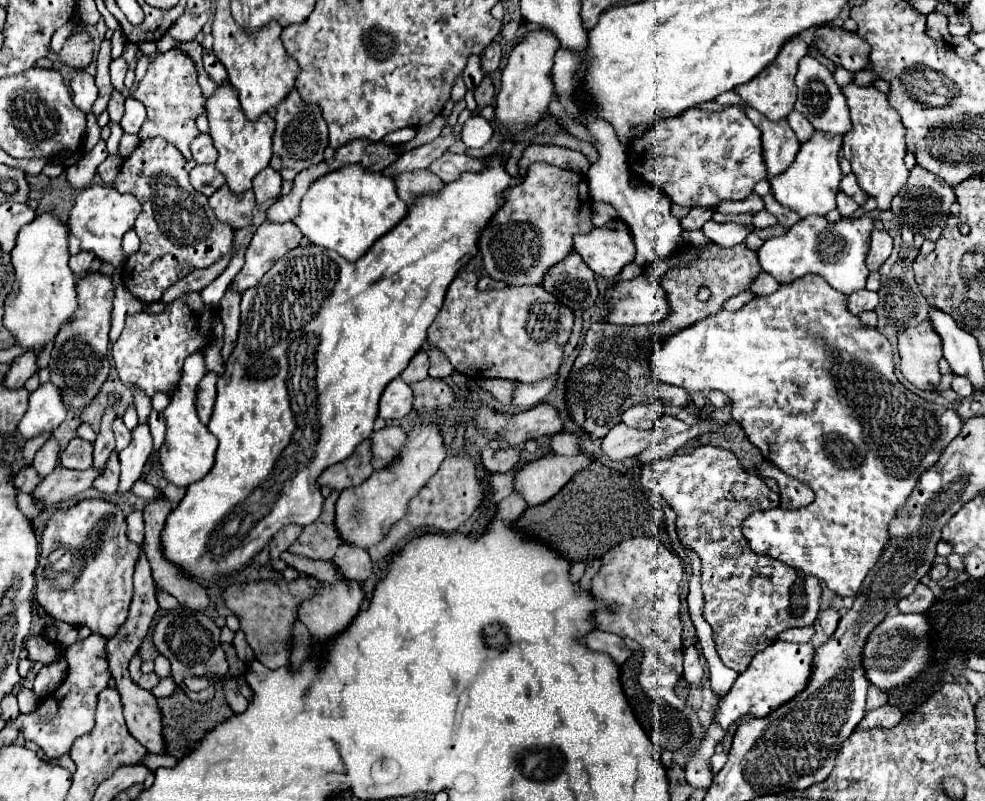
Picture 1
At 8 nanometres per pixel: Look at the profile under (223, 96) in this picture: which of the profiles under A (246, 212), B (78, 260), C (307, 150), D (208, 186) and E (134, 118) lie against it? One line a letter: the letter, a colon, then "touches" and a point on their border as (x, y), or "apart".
A: touches (236, 193)
B: apart
C: touches (272, 136)
D: touches (220, 172)
E: apart

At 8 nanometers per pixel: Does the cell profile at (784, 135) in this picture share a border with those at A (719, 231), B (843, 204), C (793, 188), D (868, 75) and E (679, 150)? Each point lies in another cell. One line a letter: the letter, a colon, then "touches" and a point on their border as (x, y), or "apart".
A: apart
B: apart
C: touches (788, 165)
D: apart
E: touches (760, 138)

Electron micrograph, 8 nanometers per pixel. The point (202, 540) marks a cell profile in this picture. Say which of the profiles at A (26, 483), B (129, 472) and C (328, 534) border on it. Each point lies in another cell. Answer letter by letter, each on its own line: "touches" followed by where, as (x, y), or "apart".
A: apart
B: apart
C: touches (318, 517)

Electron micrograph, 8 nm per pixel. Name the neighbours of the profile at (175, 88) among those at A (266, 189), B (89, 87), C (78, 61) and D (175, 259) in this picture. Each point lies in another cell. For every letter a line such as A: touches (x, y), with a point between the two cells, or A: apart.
A: apart
B: apart
C: apart
D: touches (168, 142)

